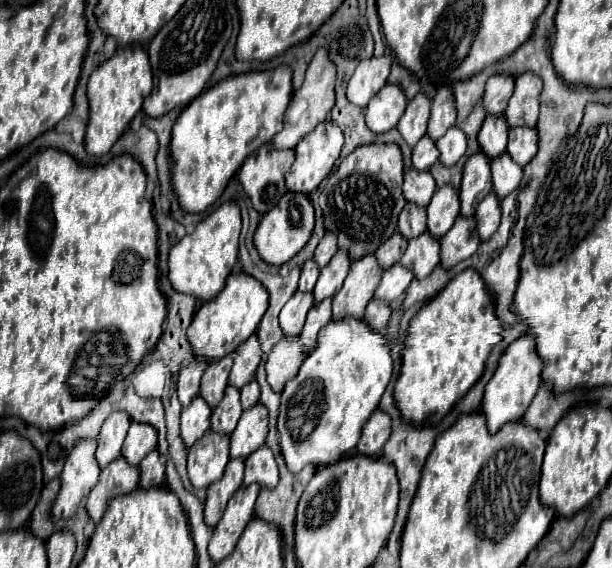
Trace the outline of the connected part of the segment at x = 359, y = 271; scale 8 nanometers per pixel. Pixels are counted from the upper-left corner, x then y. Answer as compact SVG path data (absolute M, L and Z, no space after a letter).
M373 254L353 262L343 288L333 298L333 320L339 320L347 314L353 318L363 318L381 276L383 270L379 270Z

